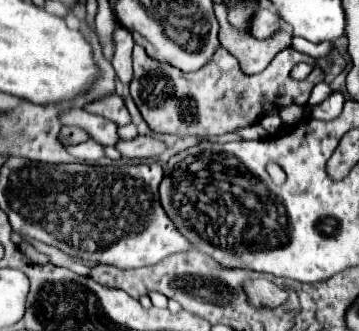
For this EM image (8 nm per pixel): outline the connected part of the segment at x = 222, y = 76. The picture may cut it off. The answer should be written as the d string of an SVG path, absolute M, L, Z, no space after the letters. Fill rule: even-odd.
M141 45L133 47L133 81L131 81L131 97L135 105L139 107L143 119L155 133L173 133L173 135L193 135L193 137L213 137L231 133L241 125L255 123L263 117L261 99L267 97L277 107L283 105L305 105L311 89L323 81L323 71L319 69L317 61L309 55L303 55L291 47L279 51L269 67L259 75L245 75L239 69L237 59L219 47L219 51L213 55L211 63L207 63L203 69L193 73L183 73L167 63L159 63L151 59ZM297 63L309 63L313 65L313 71L307 79L295 81L291 79L291 69Z

